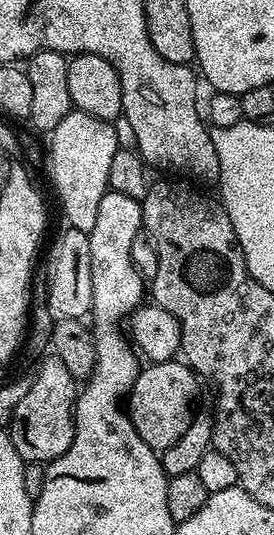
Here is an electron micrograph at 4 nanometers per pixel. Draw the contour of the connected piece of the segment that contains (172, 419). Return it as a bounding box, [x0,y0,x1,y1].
[127,359,199,451]

